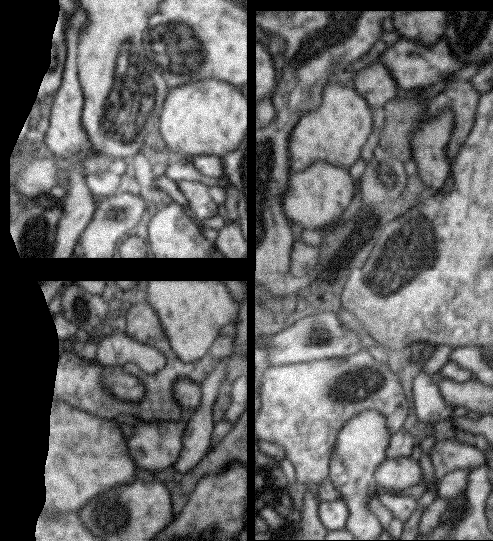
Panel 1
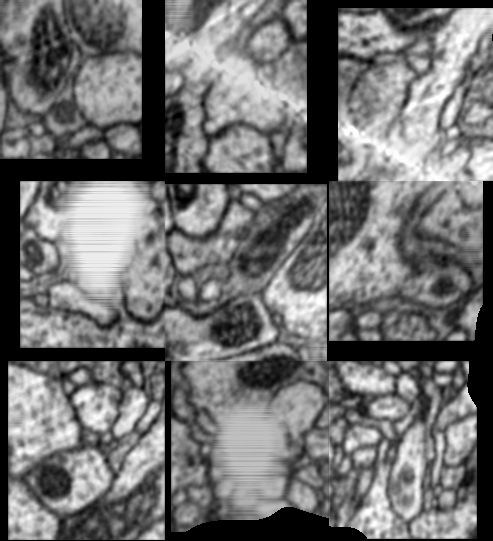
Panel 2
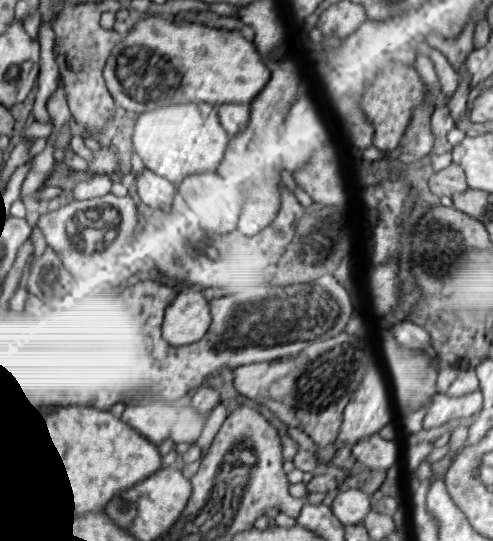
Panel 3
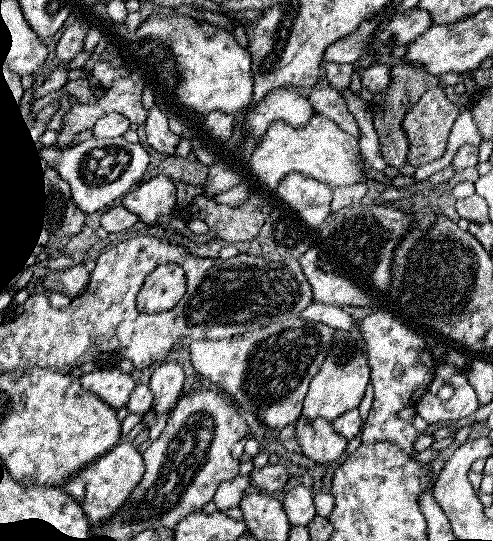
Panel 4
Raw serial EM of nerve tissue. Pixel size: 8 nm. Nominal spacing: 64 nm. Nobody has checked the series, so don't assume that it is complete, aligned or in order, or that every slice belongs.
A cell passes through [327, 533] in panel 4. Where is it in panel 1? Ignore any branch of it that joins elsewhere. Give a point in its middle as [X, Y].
[361, 446]

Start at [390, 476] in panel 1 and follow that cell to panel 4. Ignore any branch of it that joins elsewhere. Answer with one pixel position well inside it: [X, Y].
[319, 440]

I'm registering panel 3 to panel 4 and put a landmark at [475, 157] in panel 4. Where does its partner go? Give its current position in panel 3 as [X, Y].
[448, 128]

